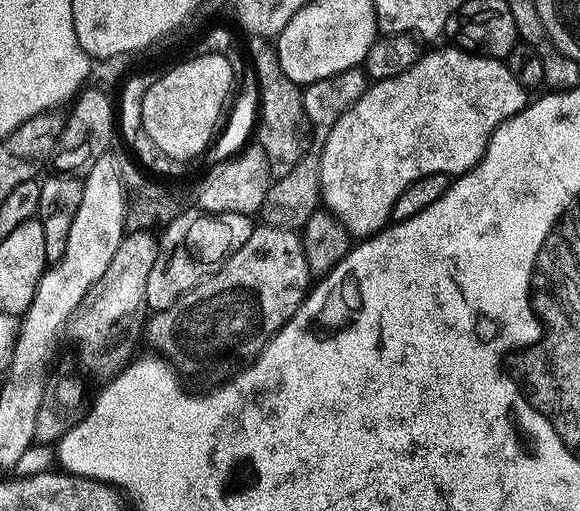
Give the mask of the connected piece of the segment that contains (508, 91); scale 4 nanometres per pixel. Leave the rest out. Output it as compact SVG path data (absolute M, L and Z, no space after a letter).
M455 45L450 46L443 47L440 51L431 51L428 55L427 52L420 54L418 61L410 69L402 71L399 75L394 75L388 79L374 80L361 97L361 101L357 101L357 105L350 107L341 117L341 121L334 123L326 132L327 140L324 141L323 151L321 150L319 155L319 168L322 175L321 189L323 190L321 203L326 210L333 212L346 225L352 236L370 237L388 226L391 219L391 210L394 203L397 202L397 197L401 197L401 193L405 193L405 189L409 189L409 185L413 185L413 181L417 181L421 177L429 177L430 175L458 177L466 173L466 171L472 171L483 159L485 149L489 145L489 141L496 129L506 119L511 119L527 106L529 102L528 88L522 87L517 81L517 77L513 77L513 73L509 73L504 60L488 59L485 55L465 51Z

